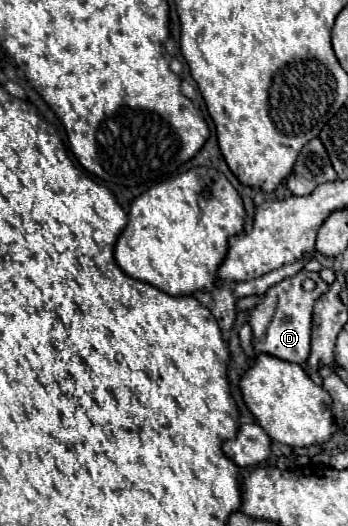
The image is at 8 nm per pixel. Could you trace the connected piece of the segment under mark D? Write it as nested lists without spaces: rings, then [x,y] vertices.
[[[300,271],[294,277],[288,277],[274,285],[278,293],[278,307],[274,313],[274,319],[268,327],[268,333],[264,339],[254,341],[254,347],[258,353],[268,353],[272,357],[278,357],[282,361],[304,365],[310,355],[310,329],[312,329],[312,307],[316,299],[328,291],[328,283],[320,279],[318,273]]]

